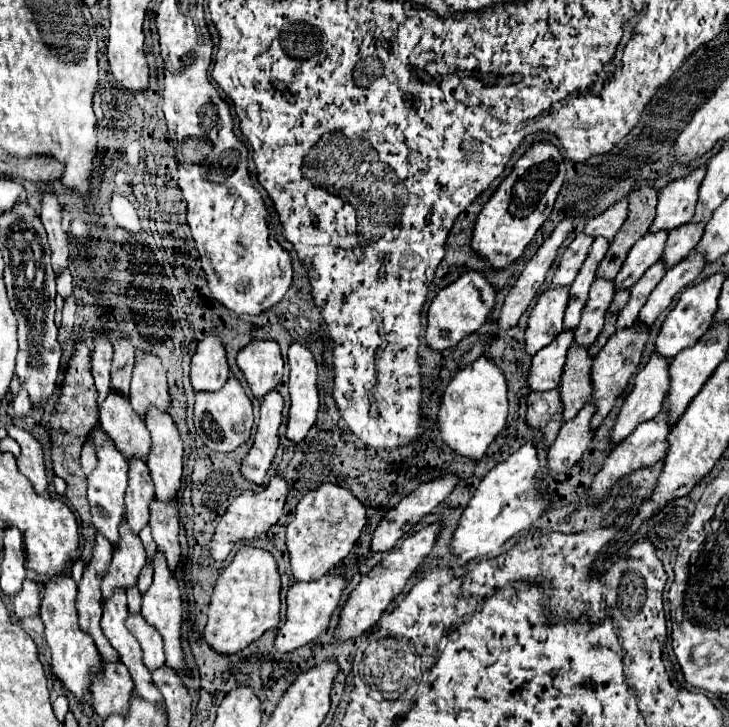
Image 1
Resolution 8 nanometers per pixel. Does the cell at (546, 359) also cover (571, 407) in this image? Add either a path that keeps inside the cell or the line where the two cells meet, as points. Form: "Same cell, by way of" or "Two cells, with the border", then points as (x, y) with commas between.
Two cells, with the border (558, 388), (558, 385), (560, 384), (562, 369), (565, 367), (567, 352), (569, 351), (569, 348), (571, 346), (574, 346)

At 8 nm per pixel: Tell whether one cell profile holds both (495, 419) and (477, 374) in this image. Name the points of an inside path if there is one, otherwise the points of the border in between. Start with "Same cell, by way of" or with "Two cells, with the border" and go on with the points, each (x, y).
Same cell, by way of (488, 397)

